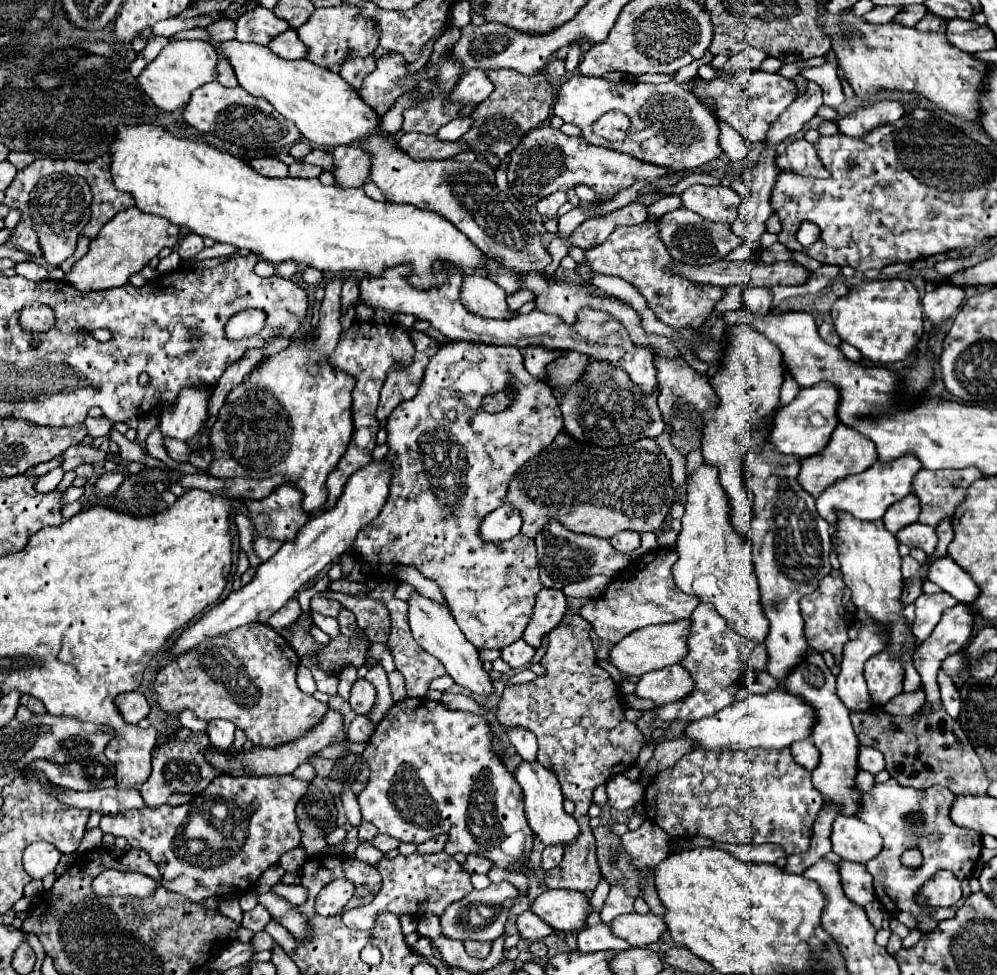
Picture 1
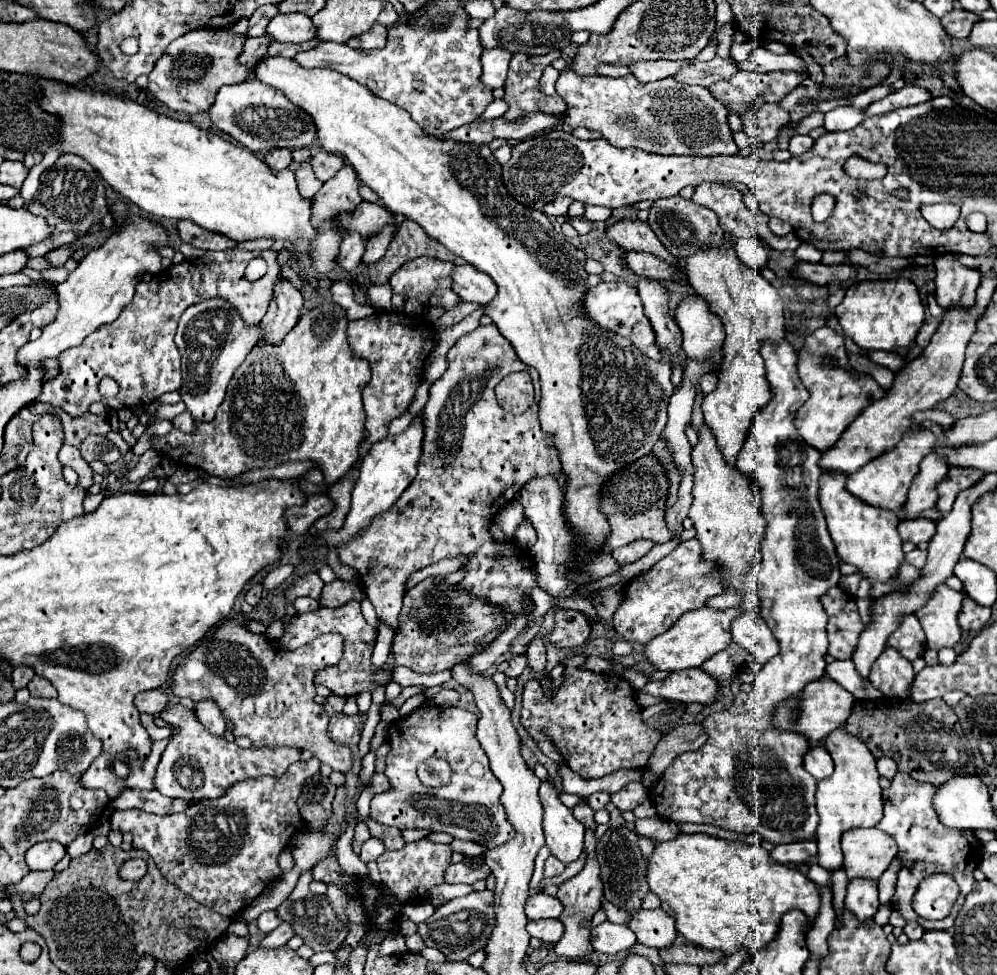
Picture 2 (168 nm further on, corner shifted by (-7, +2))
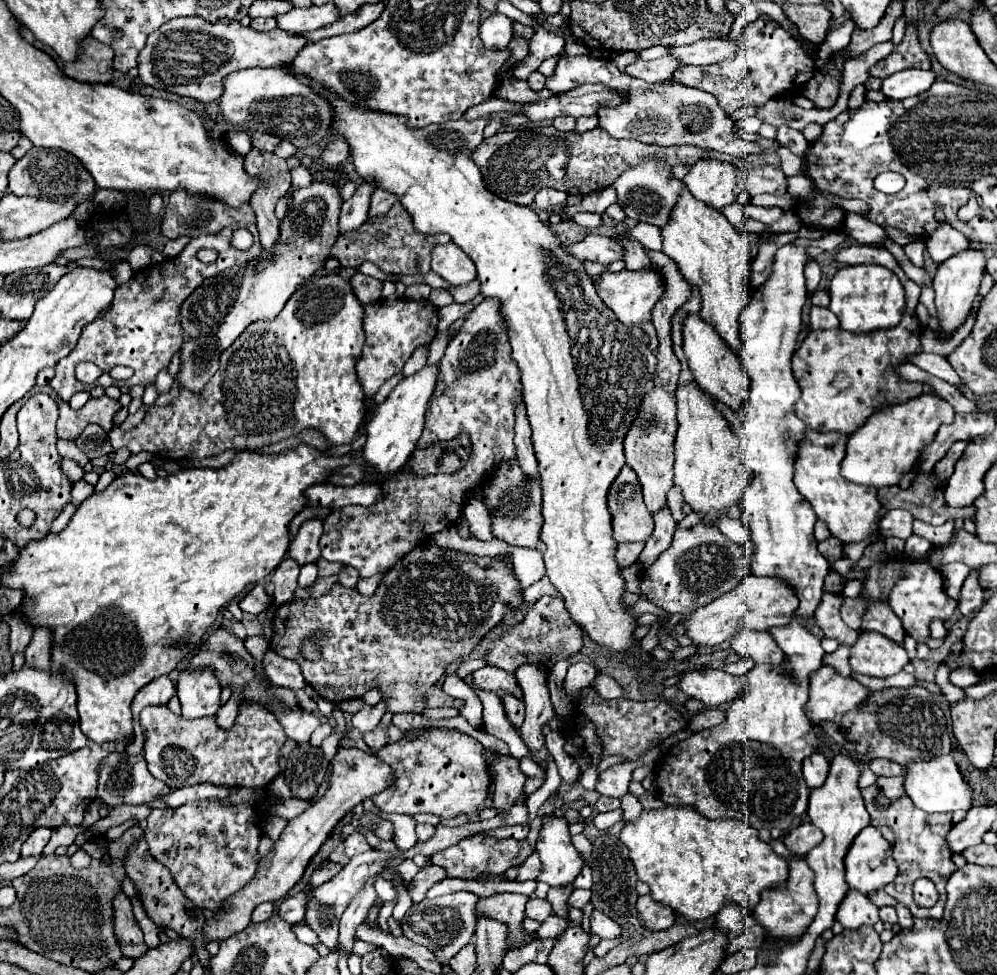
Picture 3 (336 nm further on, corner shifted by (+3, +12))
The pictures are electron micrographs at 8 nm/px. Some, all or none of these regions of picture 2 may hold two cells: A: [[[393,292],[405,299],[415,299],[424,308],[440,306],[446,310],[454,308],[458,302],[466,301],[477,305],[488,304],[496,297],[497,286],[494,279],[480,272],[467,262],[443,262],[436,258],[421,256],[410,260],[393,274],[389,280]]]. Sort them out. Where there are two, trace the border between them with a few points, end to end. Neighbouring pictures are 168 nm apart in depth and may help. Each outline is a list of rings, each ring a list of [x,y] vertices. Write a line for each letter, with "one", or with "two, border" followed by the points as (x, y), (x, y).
A: two, border (455, 263), (450, 275), (451, 289), (461, 300)

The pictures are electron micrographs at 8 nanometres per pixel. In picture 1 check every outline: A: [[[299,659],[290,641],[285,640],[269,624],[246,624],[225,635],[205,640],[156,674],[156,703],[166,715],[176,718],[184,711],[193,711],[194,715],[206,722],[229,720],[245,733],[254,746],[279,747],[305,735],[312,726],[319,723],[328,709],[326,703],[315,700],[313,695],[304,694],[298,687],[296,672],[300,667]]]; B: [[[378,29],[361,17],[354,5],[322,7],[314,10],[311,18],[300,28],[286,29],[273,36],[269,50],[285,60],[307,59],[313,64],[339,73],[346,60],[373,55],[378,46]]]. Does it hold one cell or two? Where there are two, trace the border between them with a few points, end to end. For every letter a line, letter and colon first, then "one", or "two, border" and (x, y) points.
A: one
B: two, border (296, 29), (297, 38), (305, 47), (306, 58)

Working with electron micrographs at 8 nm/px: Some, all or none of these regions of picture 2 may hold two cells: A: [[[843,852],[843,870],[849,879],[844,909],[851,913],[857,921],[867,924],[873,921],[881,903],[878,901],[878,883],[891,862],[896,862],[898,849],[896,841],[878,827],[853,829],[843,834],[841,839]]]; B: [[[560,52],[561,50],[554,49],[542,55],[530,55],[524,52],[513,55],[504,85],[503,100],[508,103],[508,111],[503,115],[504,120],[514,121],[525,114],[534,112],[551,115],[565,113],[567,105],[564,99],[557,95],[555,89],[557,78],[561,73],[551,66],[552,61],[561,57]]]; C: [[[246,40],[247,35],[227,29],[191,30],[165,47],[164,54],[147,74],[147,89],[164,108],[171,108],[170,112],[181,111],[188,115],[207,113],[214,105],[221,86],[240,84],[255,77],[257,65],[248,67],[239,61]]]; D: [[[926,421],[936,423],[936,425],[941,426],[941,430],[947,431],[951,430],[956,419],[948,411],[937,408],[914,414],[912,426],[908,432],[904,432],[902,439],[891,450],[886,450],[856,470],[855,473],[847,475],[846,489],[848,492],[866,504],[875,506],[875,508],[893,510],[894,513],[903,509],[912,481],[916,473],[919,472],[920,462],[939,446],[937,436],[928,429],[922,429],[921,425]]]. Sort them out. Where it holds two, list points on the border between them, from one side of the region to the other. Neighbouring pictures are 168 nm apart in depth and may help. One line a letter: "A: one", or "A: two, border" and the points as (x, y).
A: two, border (849, 880), (854, 877), (862, 877), (866, 880), (876, 881)
B: two, border (550, 65), (541, 73), (538, 87), (544, 93), (556, 95)
C: one
D: one

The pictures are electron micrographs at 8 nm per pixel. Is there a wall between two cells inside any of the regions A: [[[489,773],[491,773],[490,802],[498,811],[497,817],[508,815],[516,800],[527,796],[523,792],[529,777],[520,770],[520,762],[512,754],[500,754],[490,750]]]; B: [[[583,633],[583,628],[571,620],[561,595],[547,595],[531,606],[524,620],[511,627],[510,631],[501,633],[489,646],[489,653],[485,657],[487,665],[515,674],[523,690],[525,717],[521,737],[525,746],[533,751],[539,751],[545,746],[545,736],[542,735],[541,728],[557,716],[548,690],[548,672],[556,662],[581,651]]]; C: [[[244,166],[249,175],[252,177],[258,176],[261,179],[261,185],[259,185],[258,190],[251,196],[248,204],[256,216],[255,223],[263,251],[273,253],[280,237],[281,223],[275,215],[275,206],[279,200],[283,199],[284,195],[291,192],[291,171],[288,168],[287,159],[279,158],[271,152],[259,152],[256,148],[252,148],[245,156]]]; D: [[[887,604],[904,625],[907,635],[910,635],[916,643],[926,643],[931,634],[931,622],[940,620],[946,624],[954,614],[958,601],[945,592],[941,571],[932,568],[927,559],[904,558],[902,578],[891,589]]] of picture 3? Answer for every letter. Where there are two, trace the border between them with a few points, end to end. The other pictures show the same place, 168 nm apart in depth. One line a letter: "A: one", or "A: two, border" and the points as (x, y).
A: one
B: two, border (514, 673), (523, 663), (535, 664), (547, 673)
C: one
D: one

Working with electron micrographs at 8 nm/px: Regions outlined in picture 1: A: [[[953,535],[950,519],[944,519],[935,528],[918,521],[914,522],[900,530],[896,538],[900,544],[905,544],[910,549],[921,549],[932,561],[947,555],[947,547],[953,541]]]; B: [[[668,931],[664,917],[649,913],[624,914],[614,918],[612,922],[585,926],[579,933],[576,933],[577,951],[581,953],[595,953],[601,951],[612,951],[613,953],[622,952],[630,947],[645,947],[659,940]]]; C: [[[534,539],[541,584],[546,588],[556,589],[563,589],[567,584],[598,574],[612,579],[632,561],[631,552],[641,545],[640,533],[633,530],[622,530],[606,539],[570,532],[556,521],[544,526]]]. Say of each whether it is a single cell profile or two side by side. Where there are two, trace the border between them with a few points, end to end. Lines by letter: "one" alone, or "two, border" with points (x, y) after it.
A: two, border (934, 528), (937, 536), (937, 549), (930, 557)
B: two, border (608, 925), (608, 928), (615, 935), (623, 939), (630, 946)
C: two, border (609, 539), (608, 541), (616, 549), (629, 554)

